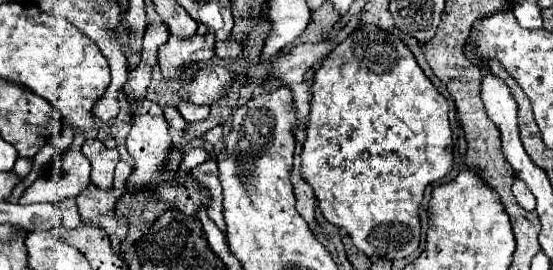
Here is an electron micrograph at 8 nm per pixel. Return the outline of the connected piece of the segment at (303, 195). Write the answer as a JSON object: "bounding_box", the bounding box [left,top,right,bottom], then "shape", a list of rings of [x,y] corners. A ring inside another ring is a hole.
{"bounding_box":[292,172,316,224],"shape":[[[292,172],[292,186],[294,186],[294,194],[296,194],[296,208],[300,212],[300,216],[312,224],[314,222],[314,208],[316,208],[316,198],[310,190],[310,186],[306,186],[306,182],[302,180],[300,172]]]}

